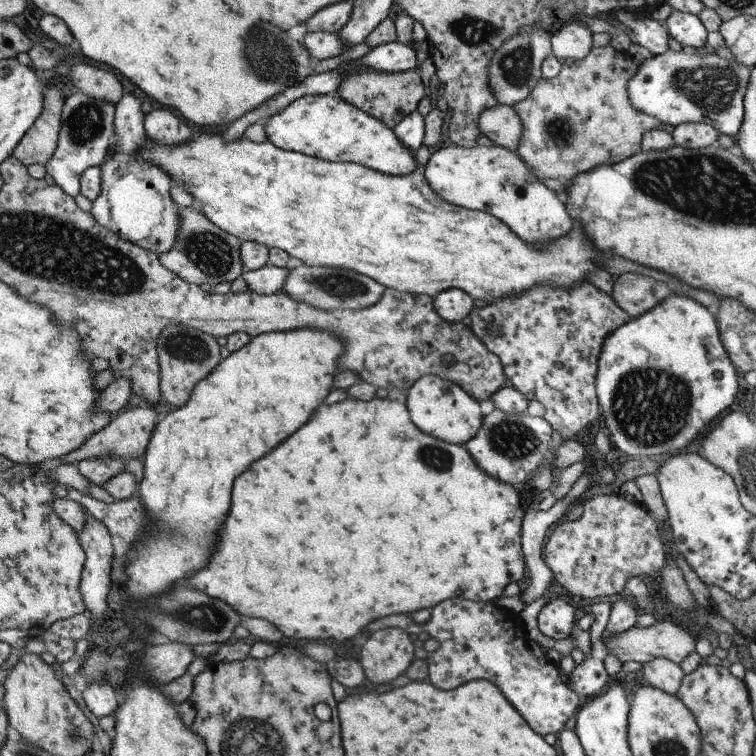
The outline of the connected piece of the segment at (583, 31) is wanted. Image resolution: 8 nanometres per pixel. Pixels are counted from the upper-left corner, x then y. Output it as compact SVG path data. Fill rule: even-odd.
M570 23L554 31L551 36L552 54L560 62L582 60L593 49L593 33L584 25Z

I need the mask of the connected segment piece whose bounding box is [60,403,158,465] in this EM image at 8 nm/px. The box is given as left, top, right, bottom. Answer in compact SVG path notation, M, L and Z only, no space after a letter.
M145 403L138 407L132 407L128 411L120 411L108 426L93 434L80 448L62 456L60 458L61 465L74 465L78 461L94 457L120 457L127 462L130 458L144 456L155 426L158 424L156 418L158 418L158 414L155 406Z

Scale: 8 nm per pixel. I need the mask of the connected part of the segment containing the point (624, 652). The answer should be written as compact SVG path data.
M657 620L656 624L650 627L642 627L638 624L631 626L621 633L608 635L602 638L604 646L608 648L609 654L614 655L622 664L636 661L640 664L650 662L655 658L664 657L680 664L688 654L695 650L697 640L686 630L677 626L671 621Z

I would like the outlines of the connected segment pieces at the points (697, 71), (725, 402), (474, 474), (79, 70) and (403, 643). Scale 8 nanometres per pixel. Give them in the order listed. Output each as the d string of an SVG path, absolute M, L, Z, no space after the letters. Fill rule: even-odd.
M668 49L639 65L636 74L628 81L627 93L636 110L656 117L664 127L671 129L682 123L706 123L719 133L736 138L743 123L743 98L750 71L734 62L734 58L726 60L709 50L691 55Z
M673 293L662 302L652 307L648 312L630 319L619 329L612 331L606 338L599 356L598 370L596 375L596 392L601 406L601 413L604 416L604 422L609 432L609 437L615 451L621 454L622 458L641 458L649 459L650 456L660 456L666 452L678 452L686 448L692 440L696 440L700 434L706 432L708 424L718 420L722 412L726 412L738 394L739 372L736 371L733 362L730 360L724 345L722 344L717 317L714 309L706 308L700 302L689 296L679 296Z
M376 396L369 401L347 397L328 406L320 405L316 412L320 414L316 414L312 422L306 422L292 438L288 438L288 442L284 442L284 446L272 450L268 458L254 462L252 468L234 482L232 512L222 524L222 536L218 536L212 560L206 568L198 570L190 578L190 584L196 590L212 596L213 599L220 598L240 616L268 621L288 638L311 642L324 642L328 638L334 638L342 642L356 636L366 624L370 624L376 618L384 618L390 614L412 614L422 608L428 610L440 604L442 600L454 596L468 598L474 602L496 602L497 598L504 595L505 588L510 582L518 582L524 576L526 563L520 538L525 512L518 491L513 486L488 478L484 471L476 466L465 445L453 445L422 432L411 421L407 406L388 397L380 399Z
M88 62L73 64L68 78L80 92L116 104L123 97L123 88L114 72Z
M392 627L377 630L368 636L368 641L361 648L361 665L365 676L374 684L392 683L399 676L404 676L414 660L414 645L409 633Z

